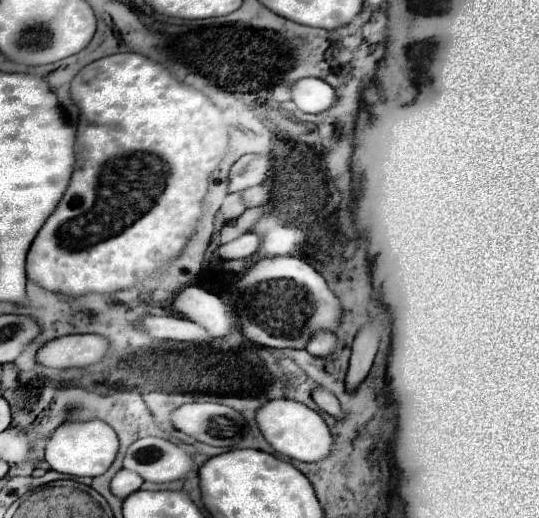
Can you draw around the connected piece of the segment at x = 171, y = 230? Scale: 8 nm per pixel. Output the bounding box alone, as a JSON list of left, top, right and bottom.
[27,54,229,298]

